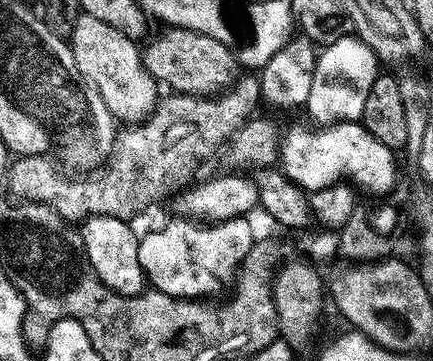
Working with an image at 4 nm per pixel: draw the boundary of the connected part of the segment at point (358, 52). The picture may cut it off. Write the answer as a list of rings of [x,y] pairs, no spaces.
[[[354,35],[324,46],[316,56],[312,86],[306,103],[307,113],[317,115],[317,123],[358,122],[364,113],[366,96],[381,75],[381,62],[367,44]]]

